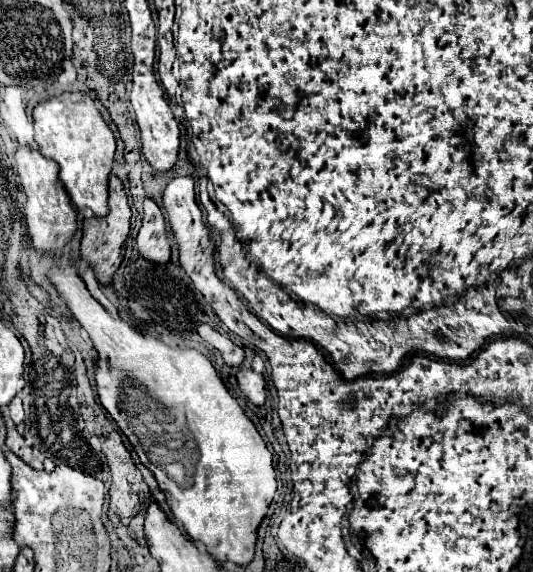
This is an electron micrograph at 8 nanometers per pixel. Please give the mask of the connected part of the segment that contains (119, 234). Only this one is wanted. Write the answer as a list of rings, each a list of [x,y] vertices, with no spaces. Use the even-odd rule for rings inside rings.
[[[111,175],[109,179],[109,215],[107,217],[91,217],[83,221],[83,239],[81,239],[81,259],[87,261],[87,265],[95,271],[99,283],[109,285],[113,273],[119,269],[123,255],[123,243],[129,237],[131,231],[131,209],[127,203],[127,193],[123,189],[123,183],[117,175]]]

